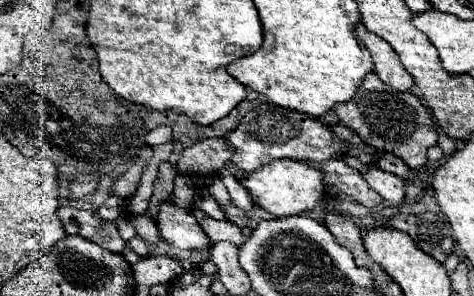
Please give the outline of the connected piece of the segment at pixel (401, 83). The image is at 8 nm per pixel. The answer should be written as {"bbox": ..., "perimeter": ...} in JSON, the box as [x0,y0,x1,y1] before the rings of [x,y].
{"bbox":[355,24,415,92],"perimeter":[[[359,24],[355,28],[355,36],[359,38],[359,42],[363,42],[363,46],[371,52],[373,64],[375,64],[375,74],[391,88],[399,90],[399,92],[409,92],[415,86],[413,76],[403,68],[399,56],[393,52],[391,44],[385,42],[381,36],[369,32],[363,24]]]}

